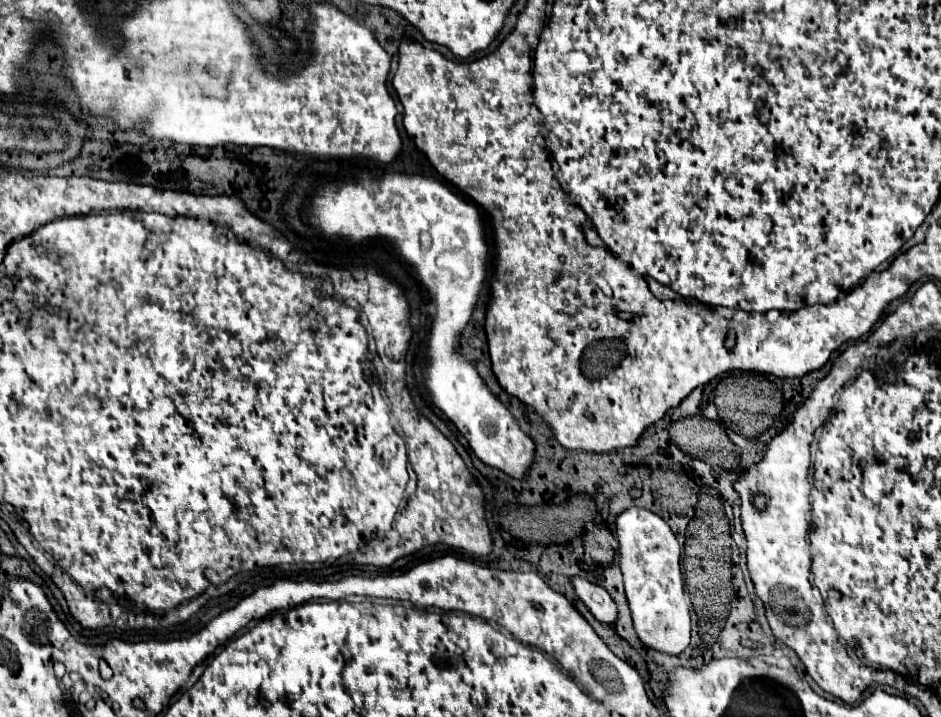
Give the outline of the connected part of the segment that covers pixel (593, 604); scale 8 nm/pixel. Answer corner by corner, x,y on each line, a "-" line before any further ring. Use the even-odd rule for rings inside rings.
573,576
569,578
573,584
575,594
583,600
583,604
589,608
589,612
599,620
599,622
615,622
617,618
617,606
611,600
611,596
607,594
605,588
601,588
595,582
589,582
587,578
581,576

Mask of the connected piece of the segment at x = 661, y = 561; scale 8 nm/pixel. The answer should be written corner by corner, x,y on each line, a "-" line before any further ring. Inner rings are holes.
629,508
617,516
619,568
639,640
665,654
681,654
691,640
691,604
683,588
679,542
667,522
645,510

